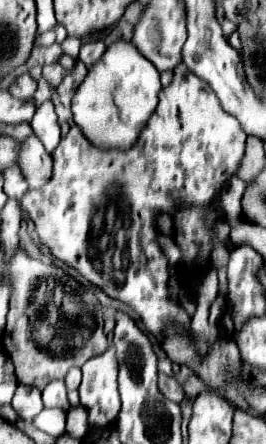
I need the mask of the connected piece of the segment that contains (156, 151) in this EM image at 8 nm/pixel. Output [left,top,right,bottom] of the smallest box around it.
[21,64,247,354]

